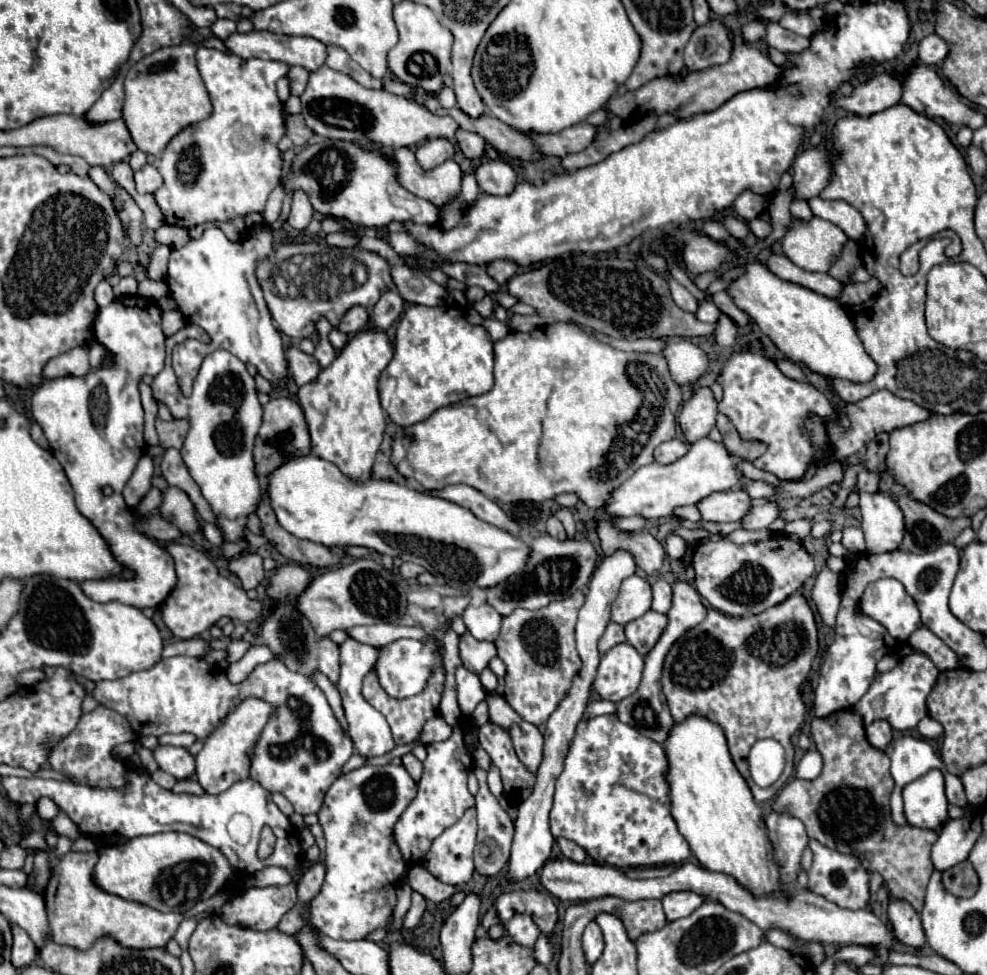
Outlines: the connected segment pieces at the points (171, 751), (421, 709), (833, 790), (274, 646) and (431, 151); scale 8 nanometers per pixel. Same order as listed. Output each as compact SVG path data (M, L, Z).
M159 744L153 750L153 756L159 764L159 768L171 776L175 776L177 780L189 778L195 772L195 758L179 746L163 746Z
M443 668L437 670L437 672L431 676L427 688L425 688L421 694L411 696L411 698L403 698L403 700L395 700L395 698L391 698L391 696L387 696L385 690L379 686L379 682L377 682L375 678L371 678L371 676L375 676L375 670L371 670L371 672L365 676L365 680L363 680L363 698L387 718L387 722L389 722L389 726L391 726L391 730L393 730L395 744L411 744L411 742L415 742L415 740L419 738L421 726L425 724L425 720L439 714L439 700L441 700L441 694L443 694L445 670L443 670Z
M837 710L825 718L813 718L811 736L813 736L815 748L823 754L823 762L825 762L823 772L815 780L799 780L799 778L791 780L777 796L773 810L787 812L787 814L799 818L805 824L809 838L819 840L823 846L843 852L843 854L857 856L865 870L879 872L883 876L885 886L889 888L889 894L893 898L907 900L919 912L923 908L925 888L927 888L931 872L933 872L931 844L935 844L939 834L935 830L915 828L909 824L897 826L893 822L891 808L889 808L889 796L893 792L889 758L885 752L881 752L869 744L867 736L865 736L865 728L863 728L863 718L855 710Z
M295 562L279 564L273 570L269 578L269 586L265 590L265 598L275 600L275 604L271 606L271 612L261 624L261 640L267 648L271 648L271 652L275 652L275 658L283 662L287 668L291 668L293 672L299 672L307 678L311 678L315 672L323 672L333 684L337 684L339 682L339 644L333 642L329 636L317 638L315 630L311 628L311 622L299 612L299 608L295 608L295 600L299 600L299 596L303 594L303 588L307 588L311 580L313 580L311 572L305 566Z
M443 138L429 140L423 146L419 146L415 152L415 156L423 168L433 168L437 164L443 164L445 160L453 158L453 154L455 154L455 146Z

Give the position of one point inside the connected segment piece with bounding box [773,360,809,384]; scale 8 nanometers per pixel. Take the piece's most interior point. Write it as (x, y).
(790, 369)

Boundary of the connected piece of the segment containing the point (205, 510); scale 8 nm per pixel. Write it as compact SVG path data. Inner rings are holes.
M169 448L169 450L165 452L163 462L161 462L161 474L163 474L163 478L167 480L169 486L181 488L181 490L191 498L191 502L195 504L197 514L199 514L203 520L215 524L215 516L213 516L213 512L211 512L207 500L205 500L203 494L199 492L199 486L195 484L195 480L191 480L191 474L187 472L187 466L183 464L183 458L181 458L179 450Z

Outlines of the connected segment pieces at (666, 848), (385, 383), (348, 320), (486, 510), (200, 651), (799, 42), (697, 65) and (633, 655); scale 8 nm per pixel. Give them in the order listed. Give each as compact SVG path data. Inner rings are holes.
M615 714L581 720L569 744L563 772L559 774L555 784L551 834L555 838L565 836L577 842L595 862L615 868L653 868L685 862L691 856L691 848L679 834L677 824L671 816L667 772L669 762L663 746L655 744L655 740L647 740L647 736L639 736L635 728L623 724Z
M413 304L413 306L409 306L409 308L403 312L403 316L401 316L401 320L399 320L399 324L397 324L397 330L395 330L395 352L393 352L393 358L391 358L389 366L383 370L381 380L379 380L381 406L385 408L385 412L389 414L389 418L391 418L395 424L399 424L399 426L411 426L411 424L415 424L415 422L421 422L421 420L429 418L429 416L431 416L437 408L441 408L441 406L459 402L459 400L463 400L463 398L467 398L467 396L485 394L485 392L489 392L491 388L493 388L493 340L491 340L491 336L487 336L487 330L485 330L483 326L473 326L473 324L469 324L469 322L465 320L465 312L463 312L463 320L461 320L461 308L455 308L455 306L449 306L449 304L445 304L445 306L435 306L435 308Z
M355 306L343 316L343 320L337 328L345 334L357 334L357 332L365 330L367 326L369 326L369 310L363 306Z
M457 484L457 486L447 486L439 492L429 492L429 494L435 494L435 496L441 496L445 500L451 500L455 504L461 504L465 508L469 508L477 518L497 526L497 528L503 528L511 534L521 534L521 526L509 518L495 500L483 496L479 490L471 488L471 486L465 486L465 484Z
M193 638L193 640L179 640L179 642L173 642L169 646L163 648L163 658L171 658L172 656L193 656L201 657L207 652L207 642L201 640L201 638Z
M777 22L767 24L767 46L777 48L779 52L801 52L810 44L810 39L793 34L791 30L781 28Z
M711 20L699 26L685 46L685 66L687 70L703 70L715 64L725 64L731 54L729 30L719 22Z
M627 642L617 644L601 658L593 688L603 700L619 702L639 688L641 672L643 656L633 646L627 646Z

